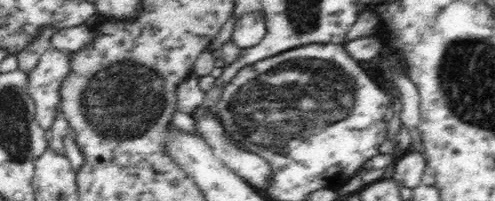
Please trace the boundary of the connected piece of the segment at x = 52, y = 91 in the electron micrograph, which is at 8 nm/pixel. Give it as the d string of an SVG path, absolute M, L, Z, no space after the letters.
M49 48L40 56L36 68L28 72L26 91L34 99L35 119L44 130L52 128L58 104L61 104L60 82L64 82L66 74L70 72L70 53Z

